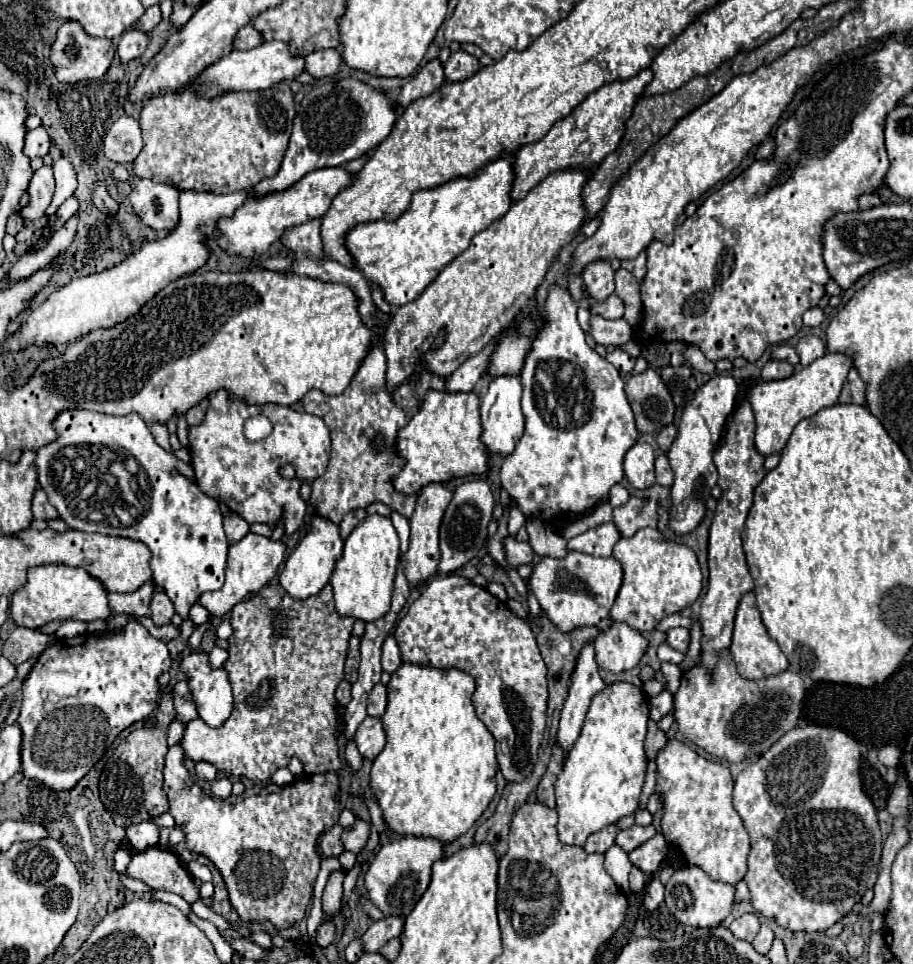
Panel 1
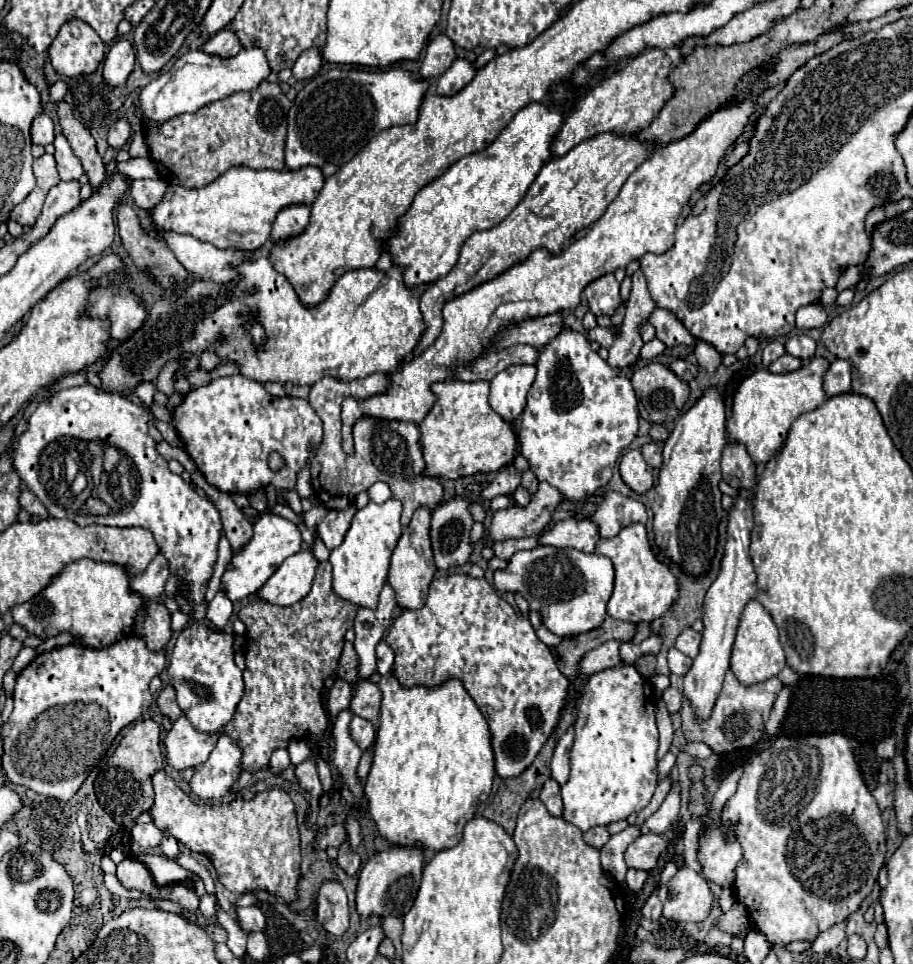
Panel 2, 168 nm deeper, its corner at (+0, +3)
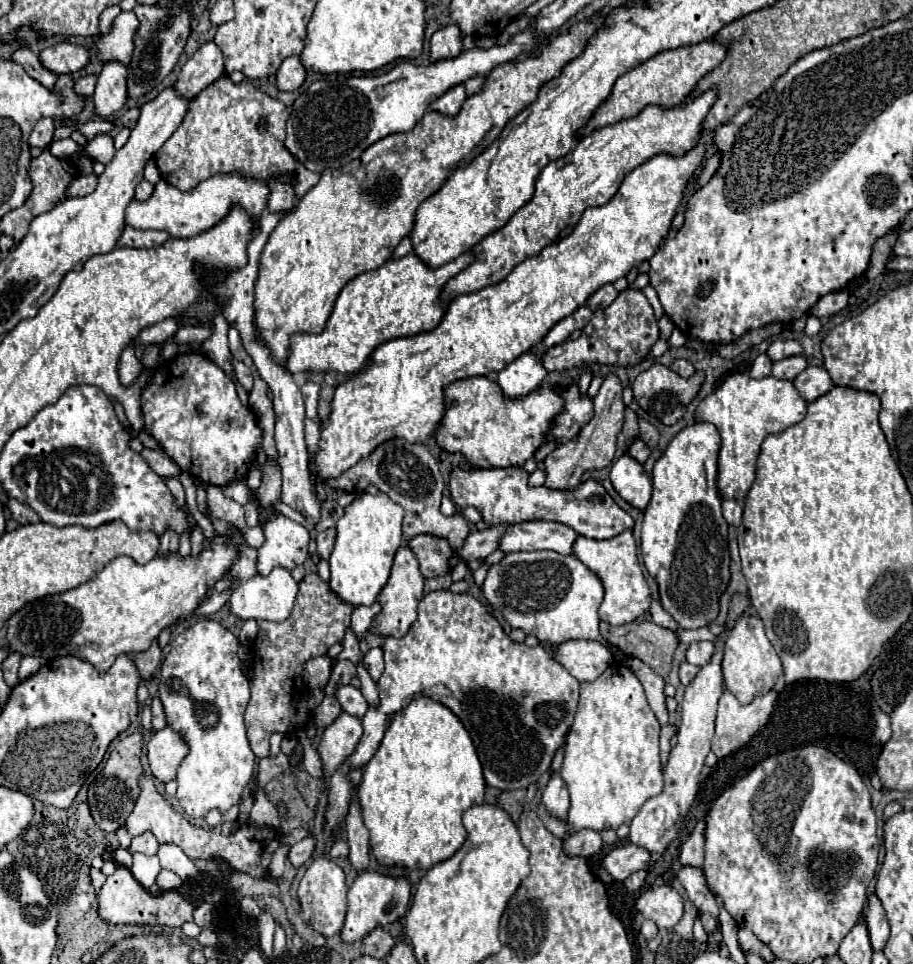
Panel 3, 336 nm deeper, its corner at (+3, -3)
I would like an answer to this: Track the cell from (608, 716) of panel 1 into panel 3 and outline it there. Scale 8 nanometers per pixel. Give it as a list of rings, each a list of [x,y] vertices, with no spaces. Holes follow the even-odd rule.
[[[613,662],[595,682],[581,684],[581,700],[575,712],[575,720],[565,740],[565,760],[559,776],[563,778],[569,794],[569,826],[573,832],[591,830],[617,830],[621,824],[629,824],[639,808],[663,790],[663,770],[659,758],[659,722],[649,708],[643,686],[637,676],[623,662]]]

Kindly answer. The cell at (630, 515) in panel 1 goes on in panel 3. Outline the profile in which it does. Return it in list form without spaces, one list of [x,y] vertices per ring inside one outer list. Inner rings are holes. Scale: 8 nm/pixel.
[[[523,466],[487,468],[487,470],[453,468],[449,474],[449,492],[453,496],[453,502],[459,504],[461,508],[465,506],[477,508],[485,524],[491,528],[525,520],[553,520],[571,526],[579,536],[595,540],[607,540],[621,534],[623,530],[633,528],[633,518],[615,504],[615,500],[607,494],[607,490],[599,482],[589,478],[571,490],[551,490],[547,486],[531,488],[529,476],[531,474],[525,472]]]

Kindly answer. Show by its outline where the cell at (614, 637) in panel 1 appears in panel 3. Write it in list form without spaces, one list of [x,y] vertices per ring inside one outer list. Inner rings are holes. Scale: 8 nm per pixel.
[[[567,640],[555,646],[551,656],[579,682],[597,680],[613,662],[611,652],[595,640]]]

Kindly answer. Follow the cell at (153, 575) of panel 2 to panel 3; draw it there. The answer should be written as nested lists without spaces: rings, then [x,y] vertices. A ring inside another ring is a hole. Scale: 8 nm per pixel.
[[[165,528],[165,532],[163,532],[163,536],[161,536],[161,554],[163,552],[175,552],[179,548],[179,536],[177,536],[177,532],[175,530],[171,530],[171,528]]]

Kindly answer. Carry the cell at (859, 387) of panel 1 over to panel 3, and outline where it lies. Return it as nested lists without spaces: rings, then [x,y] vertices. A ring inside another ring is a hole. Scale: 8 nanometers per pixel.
[[[807,366],[799,376],[795,376],[793,386],[807,402],[813,402],[829,392],[833,388],[833,382],[829,380],[829,372],[823,366]]]

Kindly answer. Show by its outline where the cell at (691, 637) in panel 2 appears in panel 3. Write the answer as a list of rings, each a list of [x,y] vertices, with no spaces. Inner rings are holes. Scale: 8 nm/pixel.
[[[693,642],[687,650],[687,662],[695,666],[705,666],[715,652],[713,642]]]

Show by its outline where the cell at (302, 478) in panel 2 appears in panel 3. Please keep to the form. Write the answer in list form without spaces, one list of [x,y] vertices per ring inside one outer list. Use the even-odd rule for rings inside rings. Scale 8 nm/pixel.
[[[305,382],[301,386],[301,394],[303,394],[303,402],[305,402],[305,408],[307,408],[307,416],[309,418],[317,418],[319,390],[321,390],[321,386],[315,384],[315,382]]]

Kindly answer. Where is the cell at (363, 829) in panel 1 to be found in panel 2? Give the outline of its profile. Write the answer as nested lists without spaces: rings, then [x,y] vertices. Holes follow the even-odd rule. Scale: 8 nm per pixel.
[[[334,824],[314,840],[314,846],[326,850],[328,846],[340,848],[344,842],[346,842],[346,826],[344,824]]]

